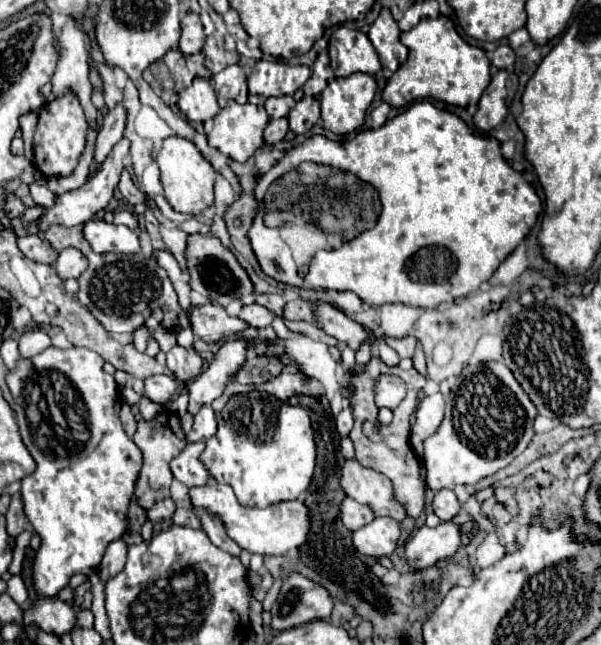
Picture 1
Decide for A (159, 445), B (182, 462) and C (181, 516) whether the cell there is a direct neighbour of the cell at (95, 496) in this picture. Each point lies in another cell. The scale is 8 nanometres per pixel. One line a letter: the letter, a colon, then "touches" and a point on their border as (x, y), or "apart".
A: touches (141, 465)
B: apart
C: apart

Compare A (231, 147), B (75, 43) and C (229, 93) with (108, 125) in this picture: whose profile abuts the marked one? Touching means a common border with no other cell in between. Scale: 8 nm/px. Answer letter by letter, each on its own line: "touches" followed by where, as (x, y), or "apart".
A: apart
B: touches (98, 122)
C: apart

